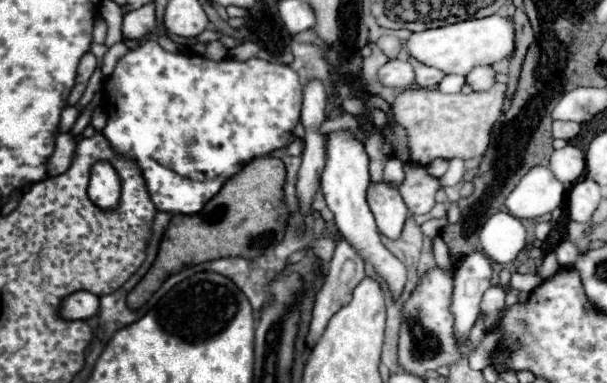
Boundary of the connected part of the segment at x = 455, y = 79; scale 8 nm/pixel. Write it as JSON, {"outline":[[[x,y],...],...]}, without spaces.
{"outline":[[[447,75],[447,77],[439,83],[439,89],[441,89],[443,93],[459,93],[463,85],[465,85],[465,77],[463,77],[463,75]]]}

